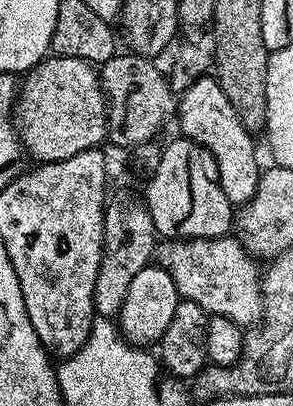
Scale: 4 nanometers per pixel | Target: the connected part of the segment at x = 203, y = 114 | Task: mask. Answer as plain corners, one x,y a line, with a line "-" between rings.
204,74
193,81
178,96
177,122
182,138
192,139
197,145
204,147
215,159
219,170
219,184
233,205
248,203
259,187
261,166
255,156
255,143
252,132
237,117
237,109
229,105
229,97
225,97
225,89
221,89
218,79

